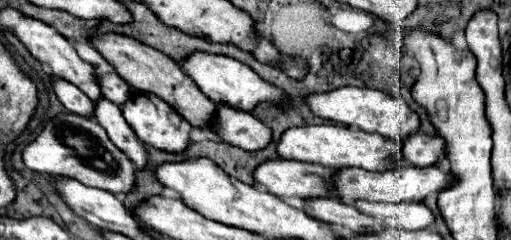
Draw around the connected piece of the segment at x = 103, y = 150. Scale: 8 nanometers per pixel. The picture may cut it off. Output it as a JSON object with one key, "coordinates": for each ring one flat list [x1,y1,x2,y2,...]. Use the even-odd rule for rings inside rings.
{"coordinates":[[71,112,59,114,47,122,43,132,23,150,25,166,59,178,75,178,87,186,95,186,113,194,129,194,135,190,135,164,113,142,105,130,91,118,83,118]]}

